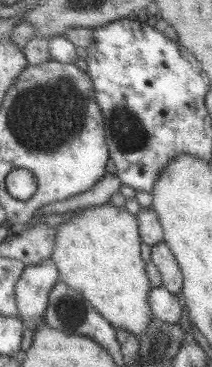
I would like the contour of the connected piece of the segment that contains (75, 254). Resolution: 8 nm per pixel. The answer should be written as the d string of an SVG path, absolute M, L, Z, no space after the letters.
M109 201L98 206L84 207L78 215L72 215L55 229L50 257L56 265L58 280L75 289L114 329L124 329L136 337L146 332L151 315L148 305L151 285L145 272L145 263L140 257L141 242L137 225L135 216L124 207L112 206Z

